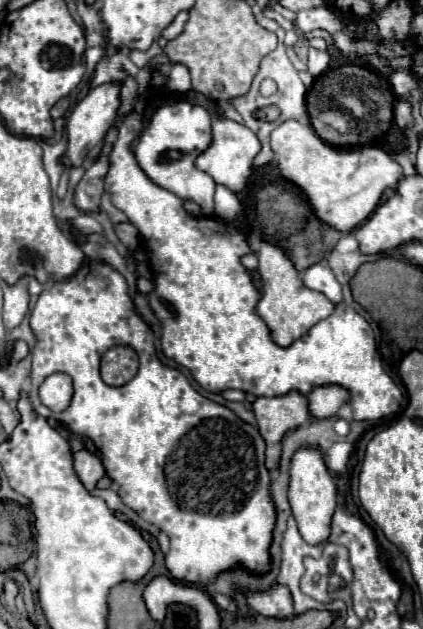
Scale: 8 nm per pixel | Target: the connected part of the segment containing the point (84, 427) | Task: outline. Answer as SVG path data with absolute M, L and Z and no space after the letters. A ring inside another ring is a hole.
M85 264L85 266L81 266L81 270L79 270L75 276L71 276L69 280L55 282L55 284L51 284L49 288L45 288L45 290L39 294L39 300L37 300L37 304L35 304L35 308L31 310L31 316L29 316L29 326L31 326L33 336L35 336L35 340L37 340L37 344L35 344L33 352L31 352L31 390L29 390L29 398L31 398L31 404L33 404L35 412L41 414L41 416L45 416L45 418L55 418L57 422L69 426L69 432L77 434L85 444L89 444L89 446L85 446L85 448L87 448L91 454L95 454L95 456L101 458L101 462L103 462L107 474L111 476L111 480L119 484L119 496L121 496L121 500L123 500L129 508L133 508L135 512L139 512L139 516L143 516L143 520L151 522L153 526L157 526L161 532L165 532L165 534L169 536L169 540L171 540L171 550L169 550L169 554L165 556L165 564L167 564L167 568L171 570L173 578L177 578L179 582L189 582L189 584L199 584L199 582L205 584L205 582L213 580L219 572L223 572L223 570L227 570L227 568L233 568L233 566L237 566L237 564L243 564L243 566L249 568L251 572L265 572L265 570L269 568L269 562L271 562L269 546L271 546L271 540L273 540L271 532L273 532L273 526L275 526L275 504L273 504L273 500L271 500L271 496L269 496L269 482L271 482L271 478L269 478L269 472L267 472L267 468L265 468L265 442L263 442L263 438L259 436L259 432L257 432L255 426L249 426L247 422L243 422L241 418L237 418L227 406L221 406L221 404L217 404L217 402L213 402L213 400L207 400L205 396L201 396L197 390L191 388L191 384L187 382L187 378L185 378L179 370L175 370L175 368L165 368L165 366L159 362L159 358L157 358L157 354L155 354L153 334L151 334L149 326L135 314L133 302L131 302L131 298L129 298L129 294L127 294L127 282L125 282L125 278L123 278L119 272L115 272L111 266L101 266L101 264L87 266L87 264ZM121 344L135 348L135 352L137 352L137 356L139 356L139 372L137 372L137 376L135 376L133 380L129 380L127 384L115 388L115 386L109 386L109 384L105 384L105 382L101 380L99 362L101 362L101 356L103 356L109 348L121 346ZM55 372L65 372L65 374L69 374L69 376L73 378L73 388L75 388L71 406L69 406L65 412L61 412L61 414L43 410L43 404L41 404L41 400L39 400L39 396L37 396L37 388L39 388L39 384L43 382L43 378L47 378L47 376L51 376L51 374L55 374Z

